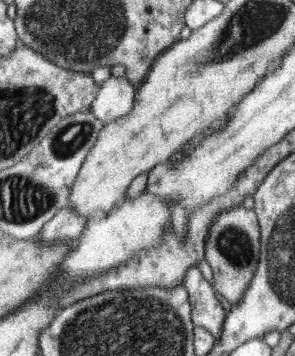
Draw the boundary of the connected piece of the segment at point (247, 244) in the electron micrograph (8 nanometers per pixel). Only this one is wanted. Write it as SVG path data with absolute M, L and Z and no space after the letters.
M233 206L231 210L221 212L213 222L212 228L209 230L207 248L205 249L205 259L212 268L214 289L225 298L230 304L239 304L244 298L244 294L248 290L248 286L252 282L255 273L259 271L261 262L260 250L260 222L259 216L254 209L247 209L242 206Z

